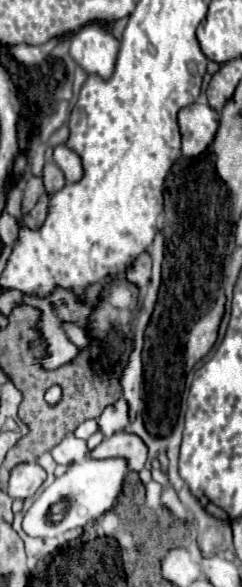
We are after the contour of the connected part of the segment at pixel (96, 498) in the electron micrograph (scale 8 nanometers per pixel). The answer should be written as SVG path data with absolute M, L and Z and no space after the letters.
M86 456L82 462L70 464L68 470L34 500L22 522L24 532L38 538L50 538L60 536L70 528L86 526L88 522L98 520L102 514L116 506L128 472L128 462L124 462L124 458L96 460L92 456Z

